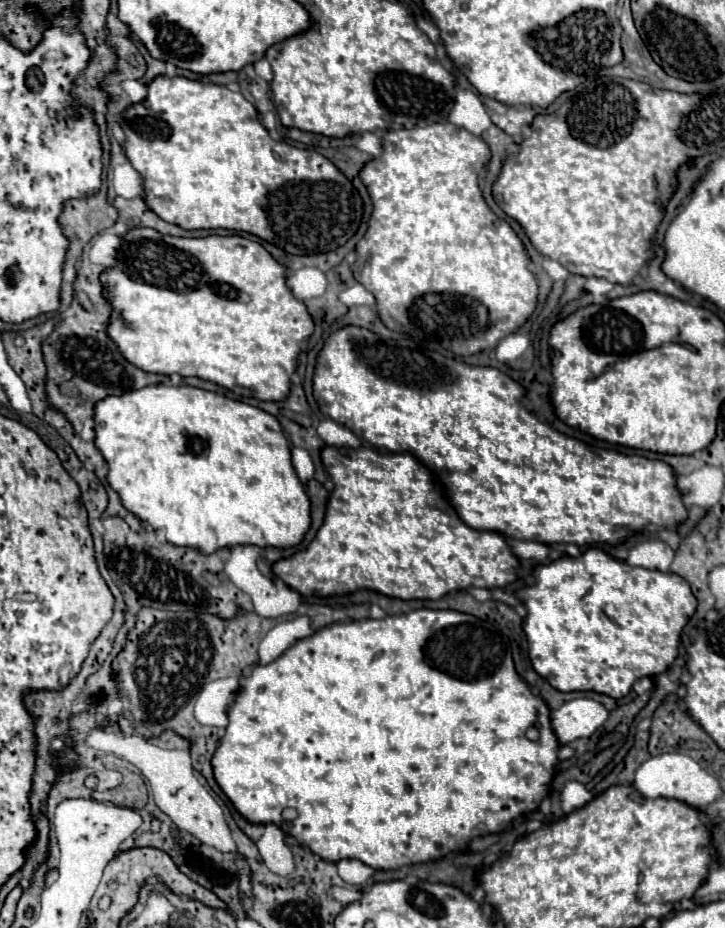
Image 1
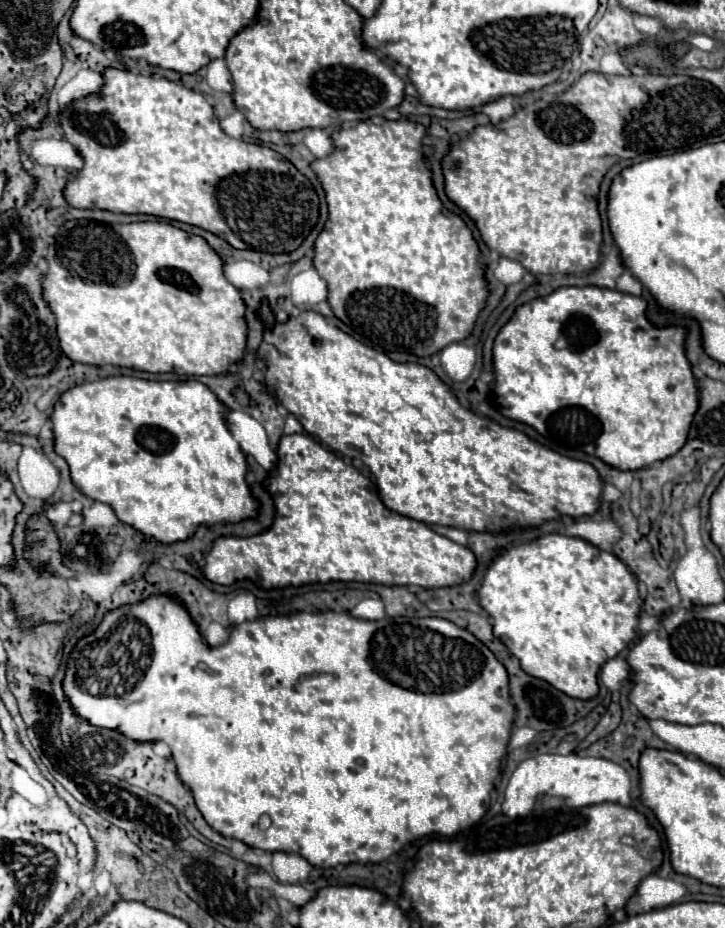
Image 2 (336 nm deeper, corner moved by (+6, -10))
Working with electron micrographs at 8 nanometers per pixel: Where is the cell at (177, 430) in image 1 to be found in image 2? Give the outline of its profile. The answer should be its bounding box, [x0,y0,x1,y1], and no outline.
[50,375,258,543]

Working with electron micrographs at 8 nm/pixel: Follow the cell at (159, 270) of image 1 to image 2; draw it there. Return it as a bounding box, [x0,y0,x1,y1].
[44,219,246,375]

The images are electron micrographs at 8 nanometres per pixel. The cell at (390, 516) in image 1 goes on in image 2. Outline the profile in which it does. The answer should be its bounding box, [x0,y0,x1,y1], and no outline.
[200,435,476,589]

